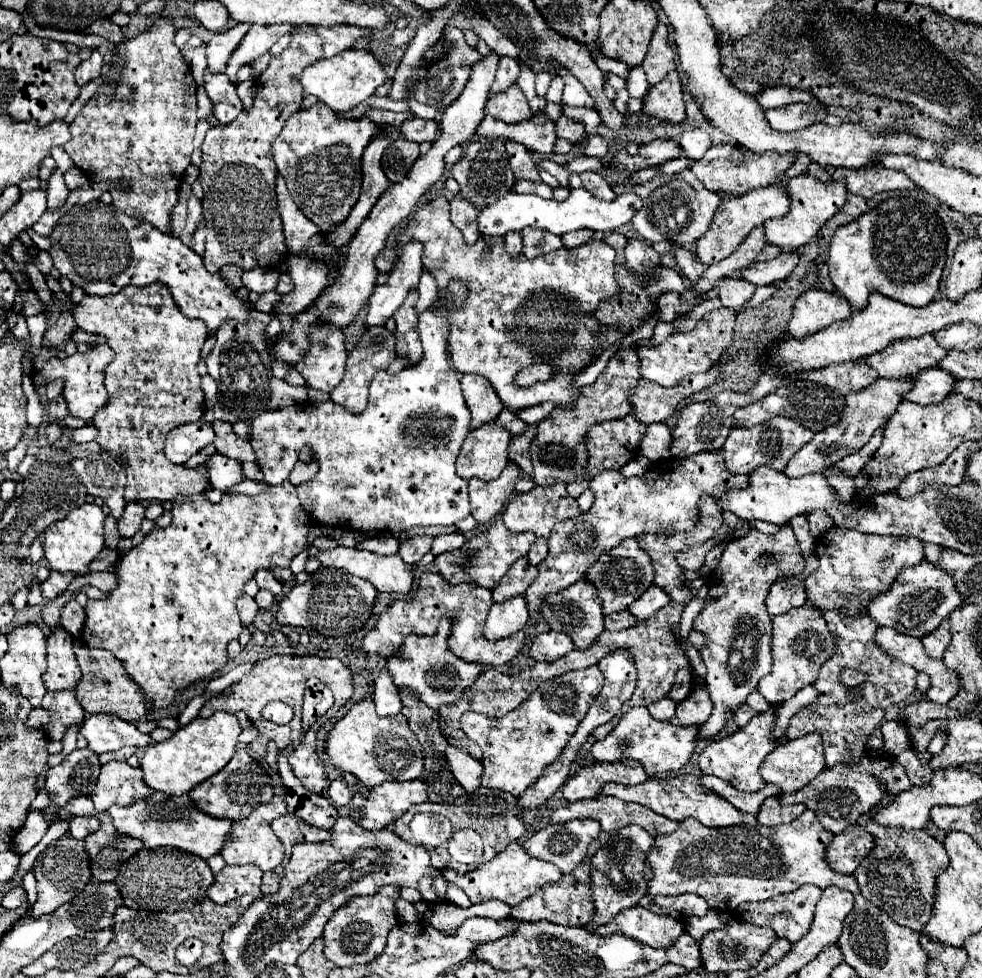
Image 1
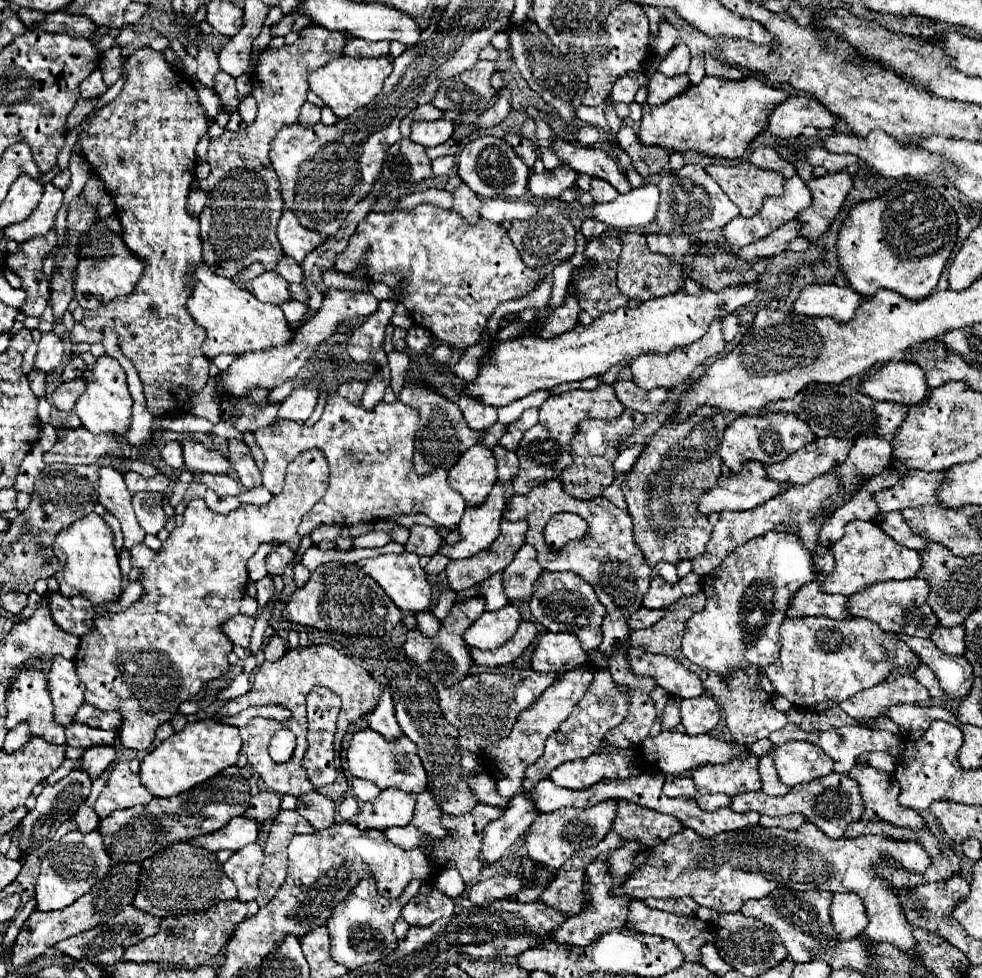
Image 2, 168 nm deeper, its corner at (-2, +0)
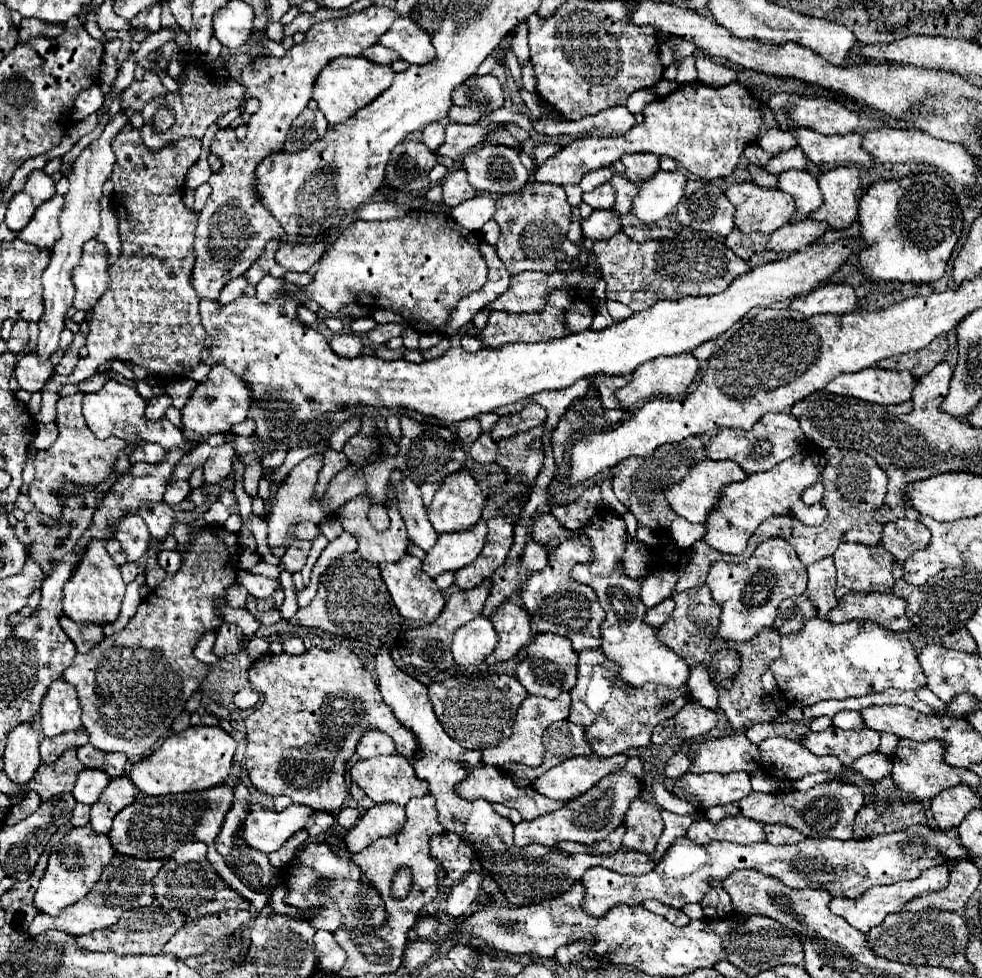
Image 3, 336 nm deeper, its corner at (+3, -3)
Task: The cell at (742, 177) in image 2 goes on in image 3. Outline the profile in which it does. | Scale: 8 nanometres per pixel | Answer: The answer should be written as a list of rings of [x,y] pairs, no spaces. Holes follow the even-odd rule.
[[[744,182],[744,184],[734,184],[726,190],[726,196],[728,200],[734,204],[736,208],[736,214],[734,214],[734,222],[736,222],[736,228],[744,234],[766,234],[770,236],[772,232],[776,232],[778,228],[790,224],[794,212],[796,212],[796,206],[794,206],[794,200],[792,196],[772,188],[772,190],[764,190],[752,182]]]

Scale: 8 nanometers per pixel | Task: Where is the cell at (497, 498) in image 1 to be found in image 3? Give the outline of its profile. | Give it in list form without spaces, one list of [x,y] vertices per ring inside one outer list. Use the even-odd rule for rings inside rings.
[[[484,520],[476,524],[476,528],[462,532],[462,534],[444,534],[438,536],[432,550],[426,552],[424,558],[424,572],[430,578],[440,576],[442,572],[456,572],[476,560],[482,552],[484,536],[488,528],[484,528]]]

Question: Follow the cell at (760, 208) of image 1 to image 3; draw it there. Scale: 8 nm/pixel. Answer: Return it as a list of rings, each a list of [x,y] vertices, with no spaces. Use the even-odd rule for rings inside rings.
[[[788,170],[780,174],[778,182],[782,182],[782,186],[778,188],[782,192],[788,192],[796,202],[796,222],[808,218],[810,212],[820,208],[824,202],[824,196],[818,188],[818,180],[806,170]]]

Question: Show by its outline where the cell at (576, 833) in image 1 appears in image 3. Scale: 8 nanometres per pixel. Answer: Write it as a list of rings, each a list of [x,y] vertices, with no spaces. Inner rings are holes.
[[[632,756],[628,764],[604,780],[600,780],[596,786],[592,786],[588,792],[578,796],[576,800],[568,802],[564,808],[556,812],[542,814],[534,820],[522,820],[514,826],[514,844],[516,846],[528,846],[528,844],[544,844],[544,846],[558,846],[560,840],[572,840],[580,844],[594,844],[604,840],[616,826],[624,822],[626,810],[630,802],[640,794],[644,788],[644,776],[646,770],[642,766],[642,758]]]

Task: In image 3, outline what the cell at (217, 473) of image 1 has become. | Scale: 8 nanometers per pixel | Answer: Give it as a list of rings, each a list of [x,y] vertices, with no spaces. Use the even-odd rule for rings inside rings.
[[[108,380],[100,392],[84,394],[82,410],[84,410],[84,418],[86,418],[88,428],[100,440],[104,440],[108,436],[118,436],[118,438],[126,440],[128,444],[136,444],[138,440],[142,440],[142,442],[156,442],[156,444],[160,444],[166,450],[176,448],[180,444],[188,444],[184,440],[180,428],[176,428],[174,424],[170,424],[166,418],[156,420],[156,422],[148,420],[146,414],[144,414],[146,400],[136,392],[136,388],[120,384],[116,380]]]

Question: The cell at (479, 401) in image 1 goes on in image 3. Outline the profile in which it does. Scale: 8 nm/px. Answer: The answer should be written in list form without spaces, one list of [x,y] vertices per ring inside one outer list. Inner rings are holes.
[[[472,418],[472,420],[464,420],[464,422],[460,422],[460,424],[456,424],[456,436],[458,436],[458,440],[462,442],[462,444],[472,444],[478,436],[480,436],[480,424],[478,424],[478,420],[476,418]]]

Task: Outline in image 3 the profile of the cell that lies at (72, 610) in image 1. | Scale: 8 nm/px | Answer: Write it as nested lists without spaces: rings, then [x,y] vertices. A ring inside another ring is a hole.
[[[66,616],[60,620],[60,624],[68,638],[74,642],[76,650],[82,654],[90,652],[104,638],[102,628],[80,628],[80,624],[72,624],[72,620],[66,620]]]

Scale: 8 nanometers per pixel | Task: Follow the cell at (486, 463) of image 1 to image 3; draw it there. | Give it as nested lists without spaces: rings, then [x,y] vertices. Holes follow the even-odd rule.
[[[472,472],[450,474],[442,488],[436,492],[428,508],[428,520],[436,534],[470,530],[482,514],[484,494],[474,480]]]

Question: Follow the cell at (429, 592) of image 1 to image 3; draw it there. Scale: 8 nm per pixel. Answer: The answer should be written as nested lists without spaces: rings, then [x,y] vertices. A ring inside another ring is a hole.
[[[506,601],[501,604],[491,616],[491,621],[498,632],[498,644],[494,652],[488,656],[486,664],[510,660],[528,644],[532,636],[528,612],[514,602]]]

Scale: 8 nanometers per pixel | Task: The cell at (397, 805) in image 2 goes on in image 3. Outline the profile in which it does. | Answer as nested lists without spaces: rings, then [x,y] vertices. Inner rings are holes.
[[[376,804],[358,824],[344,836],[344,846],[350,854],[358,854],[382,836],[392,836],[404,826],[404,808],[394,804]]]

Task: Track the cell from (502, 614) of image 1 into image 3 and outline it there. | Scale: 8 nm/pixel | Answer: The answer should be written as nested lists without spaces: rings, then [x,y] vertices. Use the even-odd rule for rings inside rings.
[[[478,616],[454,634],[452,656],[458,666],[478,666],[496,648],[496,630],[490,618]]]

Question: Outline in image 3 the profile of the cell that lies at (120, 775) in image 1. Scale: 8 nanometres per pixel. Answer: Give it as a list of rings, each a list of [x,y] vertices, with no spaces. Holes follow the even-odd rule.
[[[112,778],[108,788],[104,790],[104,796],[92,806],[92,828],[100,834],[108,834],[112,828],[114,816],[132,804],[136,798],[136,786],[130,782],[130,778]]]

